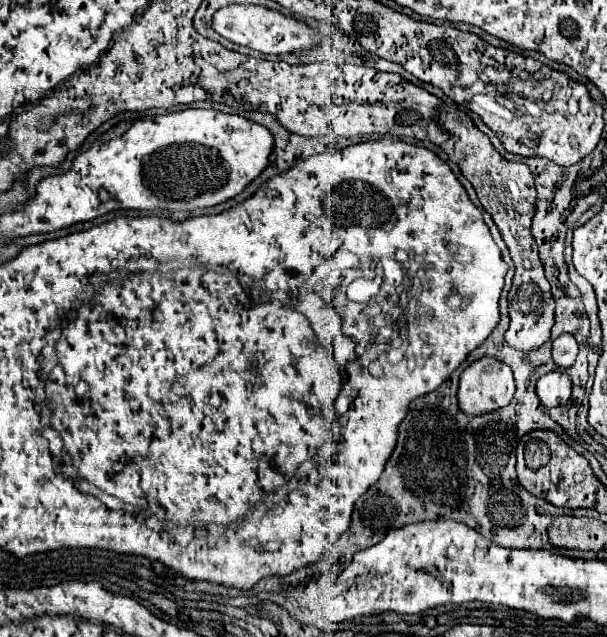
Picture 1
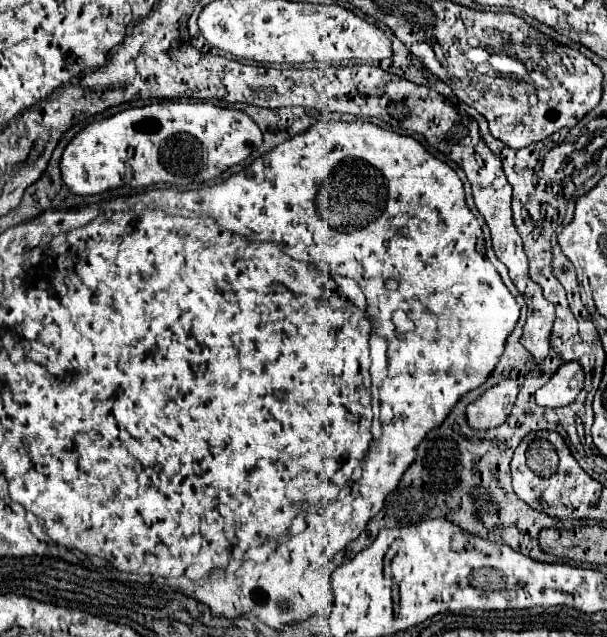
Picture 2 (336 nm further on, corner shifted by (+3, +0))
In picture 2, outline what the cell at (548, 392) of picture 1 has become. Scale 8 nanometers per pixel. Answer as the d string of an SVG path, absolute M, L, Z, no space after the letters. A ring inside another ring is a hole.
M578 362L562 364L548 384L544 384L534 396L536 402L544 408L560 408L568 406L576 400L578 392L582 390L582 366Z

